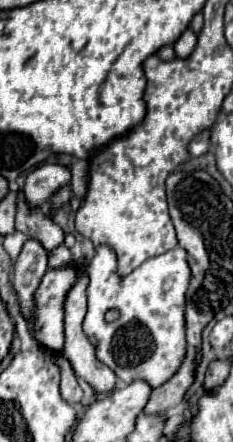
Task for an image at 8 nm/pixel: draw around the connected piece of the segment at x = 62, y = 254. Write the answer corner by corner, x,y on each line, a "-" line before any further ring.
58,246
56,250
50,252
50,266
62,266
62,264
68,264
74,256
70,254
70,250
66,246

